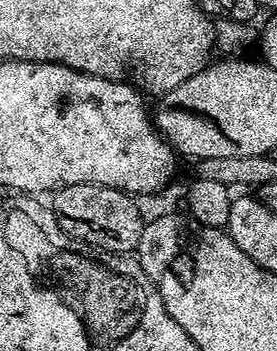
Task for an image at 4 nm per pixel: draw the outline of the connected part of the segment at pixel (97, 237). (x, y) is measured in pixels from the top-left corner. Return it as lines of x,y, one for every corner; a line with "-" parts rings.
84,182
62,186
52,198
51,209
57,215
57,222
72,238
112,254
129,256
136,251
141,239
143,217
140,208
133,203
136,202
134,195
110,186
100,186
98,182

